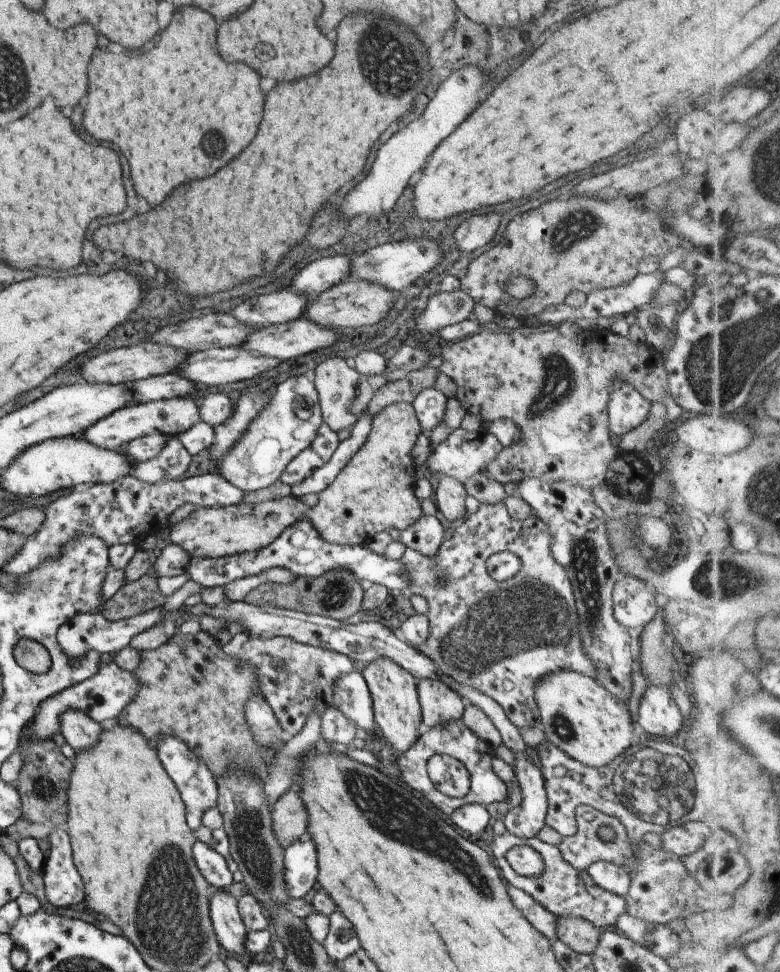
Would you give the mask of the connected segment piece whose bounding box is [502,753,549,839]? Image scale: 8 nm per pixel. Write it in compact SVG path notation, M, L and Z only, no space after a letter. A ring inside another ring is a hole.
M514 754L514 772L521 786L522 802L509 810L502 820L508 833L531 839L544 828L549 802L541 768L530 762L526 754Z

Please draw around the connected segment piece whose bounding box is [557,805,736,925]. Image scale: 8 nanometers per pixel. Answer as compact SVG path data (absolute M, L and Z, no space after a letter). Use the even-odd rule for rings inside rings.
M580 805L575 810L575 819L578 825L577 833L571 837L564 837L557 846L564 860L581 871L587 870L596 861L624 866L631 878L631 885L625 896L625 912L630 916L652 925L666 925L676 918L686 919L701 912L725 911L736 904L735 895L709 893L704 890L695 879L694 871L687 871L683 860L678 856L672 856L664 849L655 849L645 842L638 847L632 847L623 824L616 817L611 817L592 805ZM602 827L610 827L615 832L615 837L611 841L603 841L600 838L599 829Z

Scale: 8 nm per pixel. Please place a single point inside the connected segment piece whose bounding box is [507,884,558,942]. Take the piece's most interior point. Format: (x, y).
(543, 920)

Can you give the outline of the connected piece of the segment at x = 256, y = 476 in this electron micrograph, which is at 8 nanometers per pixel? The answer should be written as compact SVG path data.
M305 375L292 376L292 378L284 380L282 384L269 389L269 399L265 407L256 418L248 423L242 436L240 436L240 440L234 443L234 446L229 448L229 451L218 462L218 473L230 484L245 493L256 492L256 490L269 487L276 480L279 480L288 463L312 444L322 423L324 423L323 412L315 384L310 382Z

